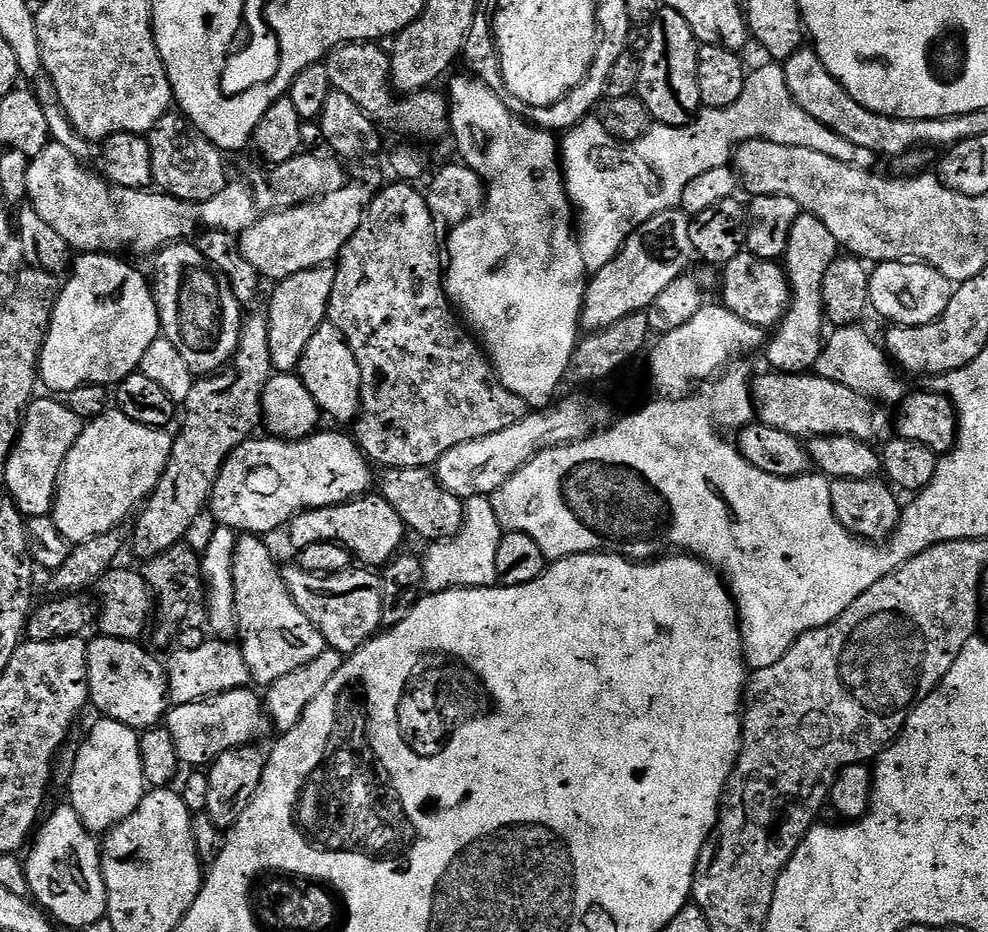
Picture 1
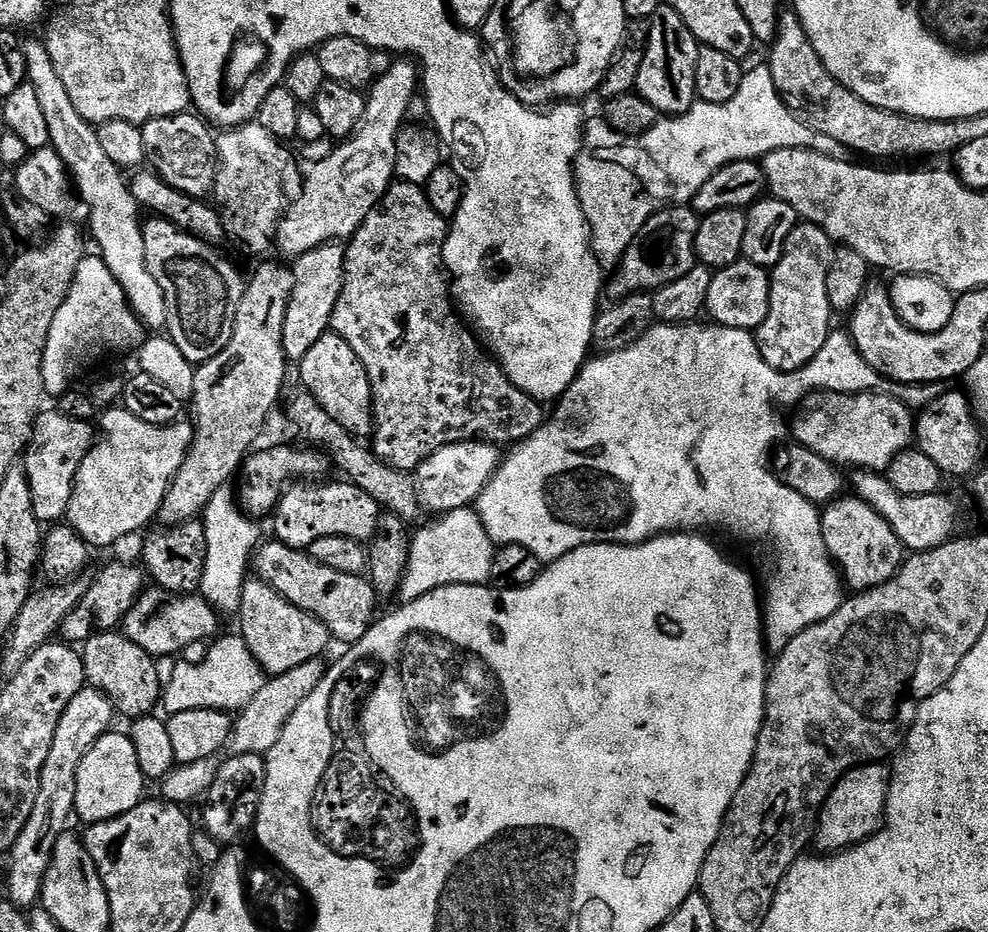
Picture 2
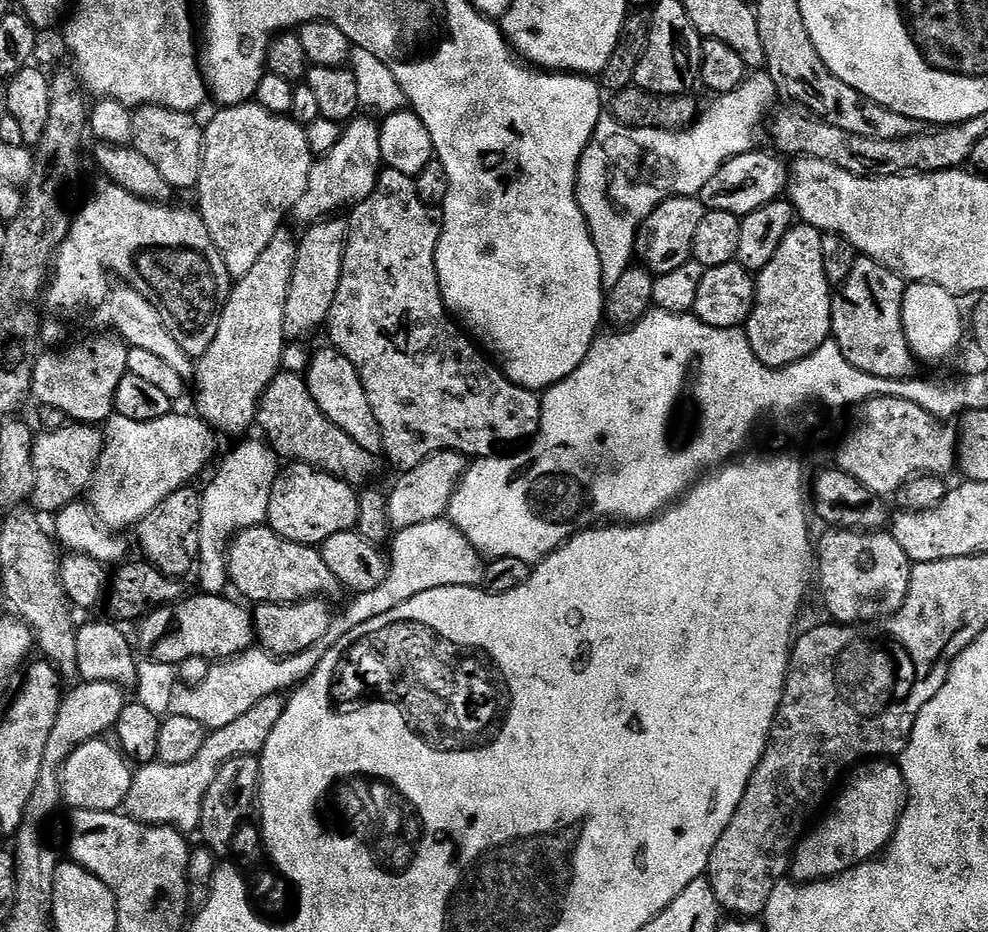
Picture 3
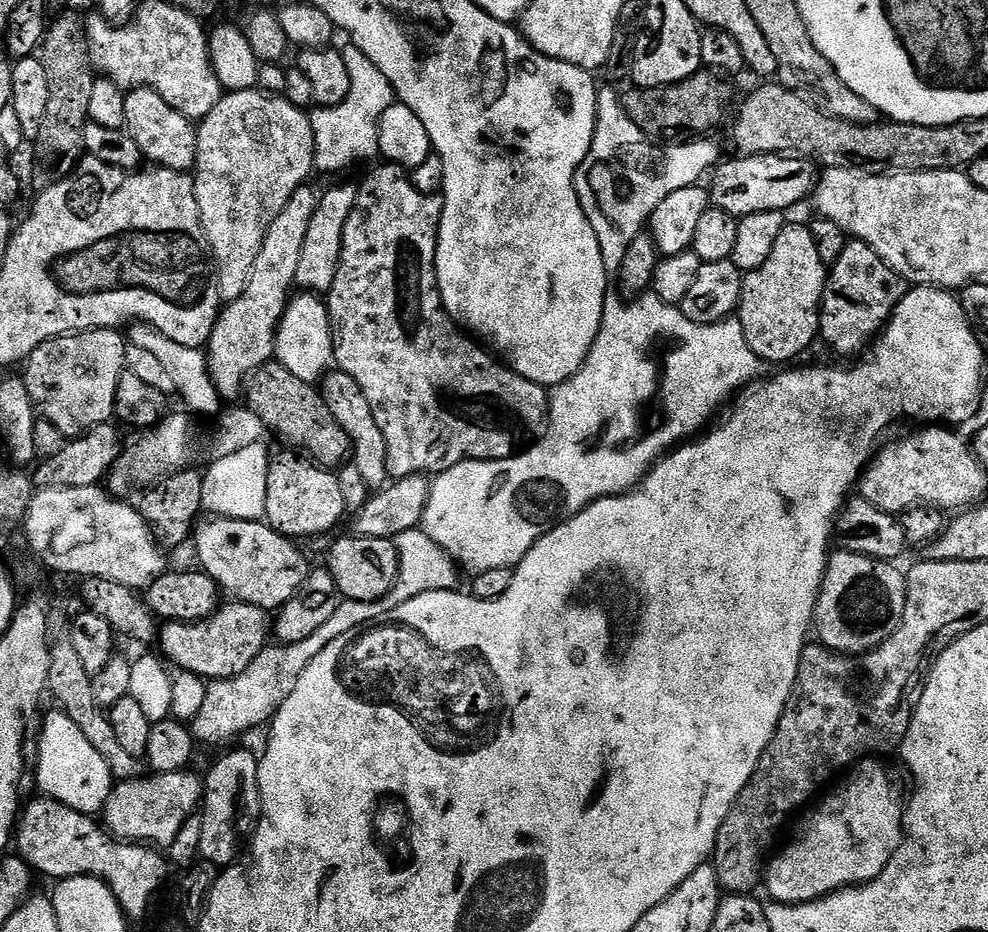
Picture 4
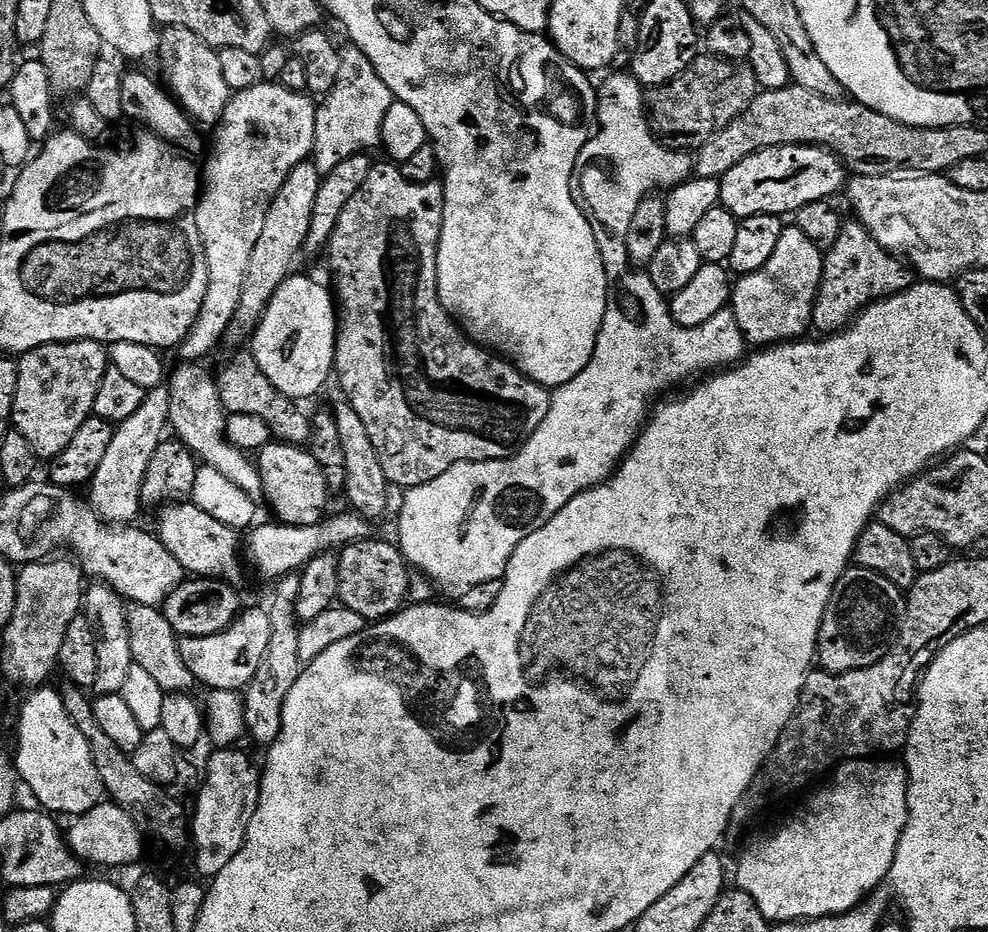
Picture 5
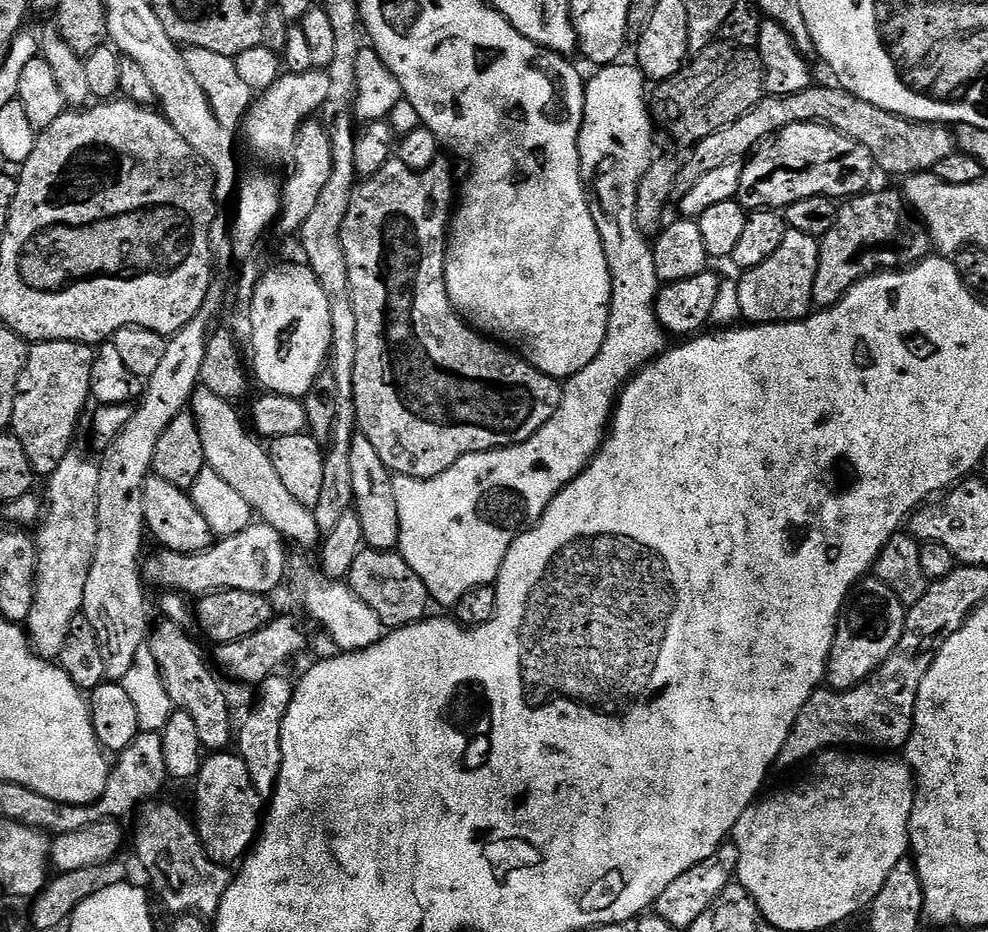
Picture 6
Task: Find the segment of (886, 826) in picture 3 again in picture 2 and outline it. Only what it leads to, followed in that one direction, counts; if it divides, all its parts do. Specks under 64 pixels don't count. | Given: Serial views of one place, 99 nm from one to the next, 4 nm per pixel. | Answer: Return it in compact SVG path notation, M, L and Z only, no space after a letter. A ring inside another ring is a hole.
M887 763L859 764L845 774L832 788L820 809L820 819L814 833L814 844L821 853L835 854L845 848L868 840L879 832L885 823L884 807L888 797L888 782L892 778L892 769Z

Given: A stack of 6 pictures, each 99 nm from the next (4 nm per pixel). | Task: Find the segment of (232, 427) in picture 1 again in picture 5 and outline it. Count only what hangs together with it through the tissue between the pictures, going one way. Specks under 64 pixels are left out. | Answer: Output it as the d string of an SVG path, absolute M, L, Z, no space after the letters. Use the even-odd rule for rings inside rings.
M312 162L299 164L292 171L290 178L278 190L274 202L270 206L270 214L266 214L266 222L262 226L262 235L250 253L250 267L246 269L246 282L242 282L242 302L238 302L238 314L234 314L230 332L234 337L252 334L256 330L271 298L278 291L278 286L293 275L296 255L304 250L306 234L310 234L310 217L314 215L314 201L318 198L318 186L322 175Z

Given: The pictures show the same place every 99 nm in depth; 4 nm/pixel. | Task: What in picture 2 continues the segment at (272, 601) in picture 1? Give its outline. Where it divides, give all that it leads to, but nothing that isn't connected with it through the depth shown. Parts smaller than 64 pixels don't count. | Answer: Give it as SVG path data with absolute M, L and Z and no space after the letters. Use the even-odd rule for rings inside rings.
M249 578L242 590L242 606L238 613L240 619L239 635L244 637L250 654L263 666L269 677L286 674L302 663L321 659L330 645L326 626L310 614L298 610L282 594L278 594L269 584L259 578Z

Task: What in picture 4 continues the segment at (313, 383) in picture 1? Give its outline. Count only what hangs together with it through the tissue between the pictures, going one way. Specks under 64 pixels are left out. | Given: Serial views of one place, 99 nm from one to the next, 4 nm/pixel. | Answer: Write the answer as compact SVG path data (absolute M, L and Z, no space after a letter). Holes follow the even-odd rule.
M339 370L329 371L323 377L318 391L323 396L334 422L338 422L338 426L342 426L342 430L348 435L350 460L351 463L356 463L357 474L372 487L372 490L379 489L389 479L386 466L388 451L382 438L382 430L378 430L378 422L374 422L370 402L366 402L358 384L348 374Z

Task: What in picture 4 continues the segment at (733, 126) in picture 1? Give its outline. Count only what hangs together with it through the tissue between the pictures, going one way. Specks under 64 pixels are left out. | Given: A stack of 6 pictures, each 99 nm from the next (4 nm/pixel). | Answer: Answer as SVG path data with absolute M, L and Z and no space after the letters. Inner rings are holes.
M604 87L597 91L596 137L592 140L586 158L578 166L575 186L582 210L598 238L603 265L610 278L617 277L630 244L637 235L645 231L653 210L659 206L662 198L670 198L674 190L699 185L703 181L700 179L704 175L707 177L717 167L721 159L719 156L720 148L712 138L696 138L691 142L657 142L653 137L647 136L626 114L619 91L616 93L614 89Z

